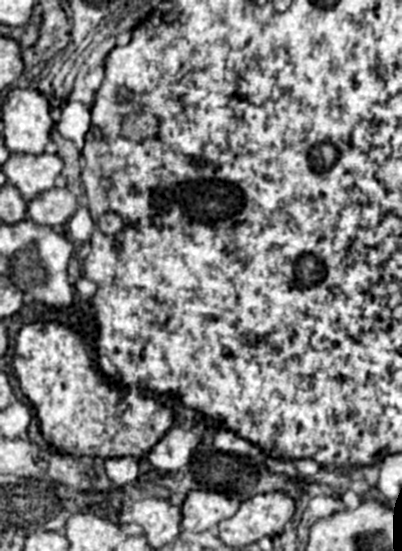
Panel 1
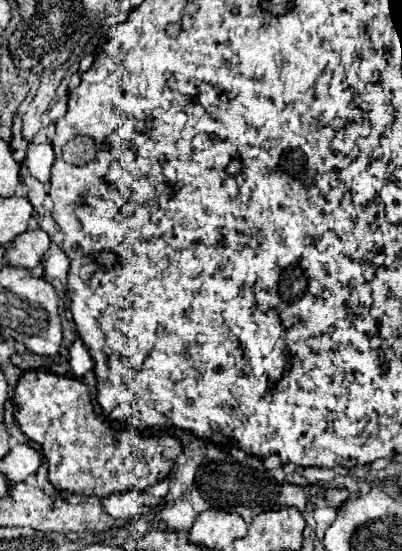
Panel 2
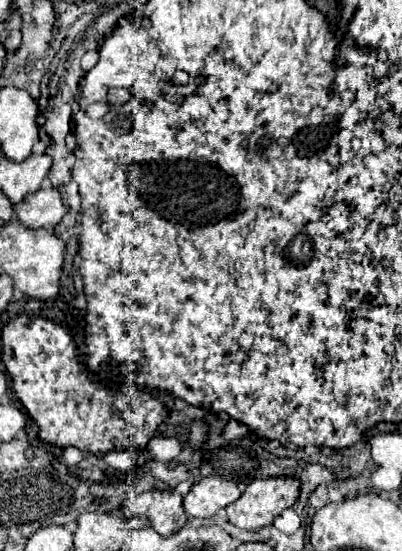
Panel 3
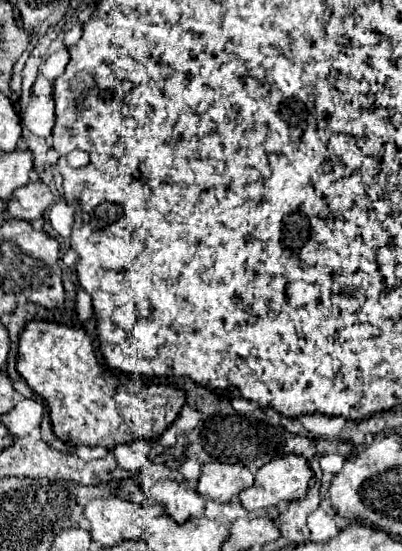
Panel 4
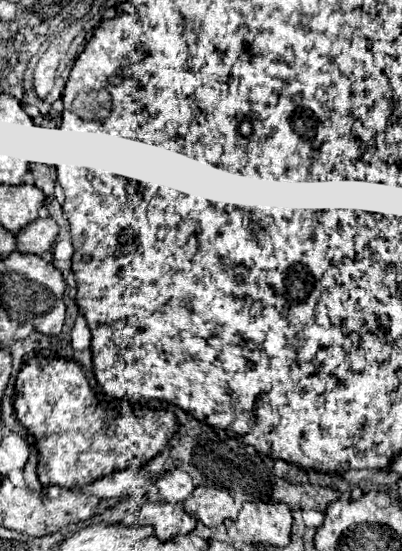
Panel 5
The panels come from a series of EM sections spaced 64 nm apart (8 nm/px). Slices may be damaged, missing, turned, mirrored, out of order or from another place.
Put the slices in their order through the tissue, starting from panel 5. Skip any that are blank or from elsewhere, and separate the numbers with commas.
5, 2, 4, 1, 3

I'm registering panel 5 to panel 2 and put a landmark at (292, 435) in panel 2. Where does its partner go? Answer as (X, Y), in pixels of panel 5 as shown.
(290, 432)

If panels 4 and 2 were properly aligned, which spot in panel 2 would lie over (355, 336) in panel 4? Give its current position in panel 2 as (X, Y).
(351, 387)

